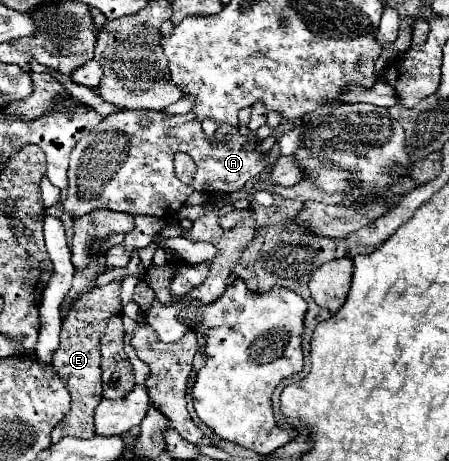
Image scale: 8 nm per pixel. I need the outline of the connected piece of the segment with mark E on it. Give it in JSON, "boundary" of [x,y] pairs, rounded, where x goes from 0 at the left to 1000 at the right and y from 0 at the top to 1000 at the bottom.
{"boundary":[[[249,610],[223,627],[200,627],[187,636],[156,670],[151,688],[138,696],[134,757],[120,770],[116,796],[129,818],[143,818],[147,839],[160,857],[160,883],[147,905],[120,926],[116,961],[134,957],[147,944],[200,952],[214,944],[209,931],[209,892],[227,870],[227,818],[223,818],[223,731],[232,727],[236,701],[245,688],[272,675],[267,662],[267,610]]]}

